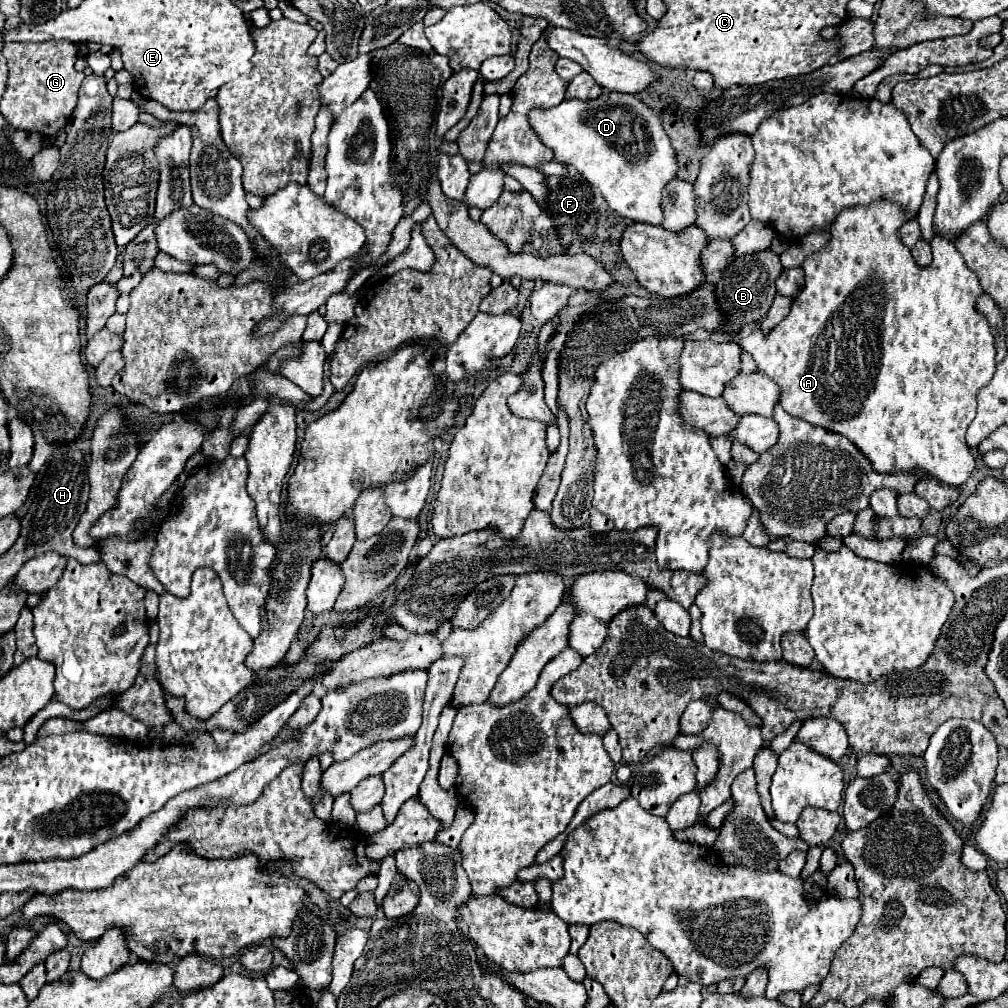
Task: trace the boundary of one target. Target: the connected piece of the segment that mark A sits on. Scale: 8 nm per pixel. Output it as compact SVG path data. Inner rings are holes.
M879 199L871 205L857 205L857 207L843 209L837 215L837 221L831 225L831 239L827 241L827 245L803 261L801 267L805 271L805 285L801 293L793 299L791 313L769 335L763 335L761 329L751 329L741 335L739 343L743 351L753 355L759 371L771 377L781 387L781 391L785 391L785 395L781 397L781 407L789 415L847 437L869 459L875 471L889 473L889 475L901 473L901 471L905 473L915 471L915 473L921 473L923 477L925 475L937 477L939 481L947 485L963 485L975 469L975 459L971 455L971 449L965 443L965 431L969 423L973 421L973 417L977 415L977 393L995 375L995 339L991 335L987 319L975 309L975 301L983 293L981 285L977 283L977 277L969 271L969 267L965 267L961 253L953 247L953 243L949 243L943 237L933 237L931 241L933 263L923 269L917 267L909 247L901 243L897 235L899 229L915 217L917 213L911 215L901 205L891 203L889 199Z

